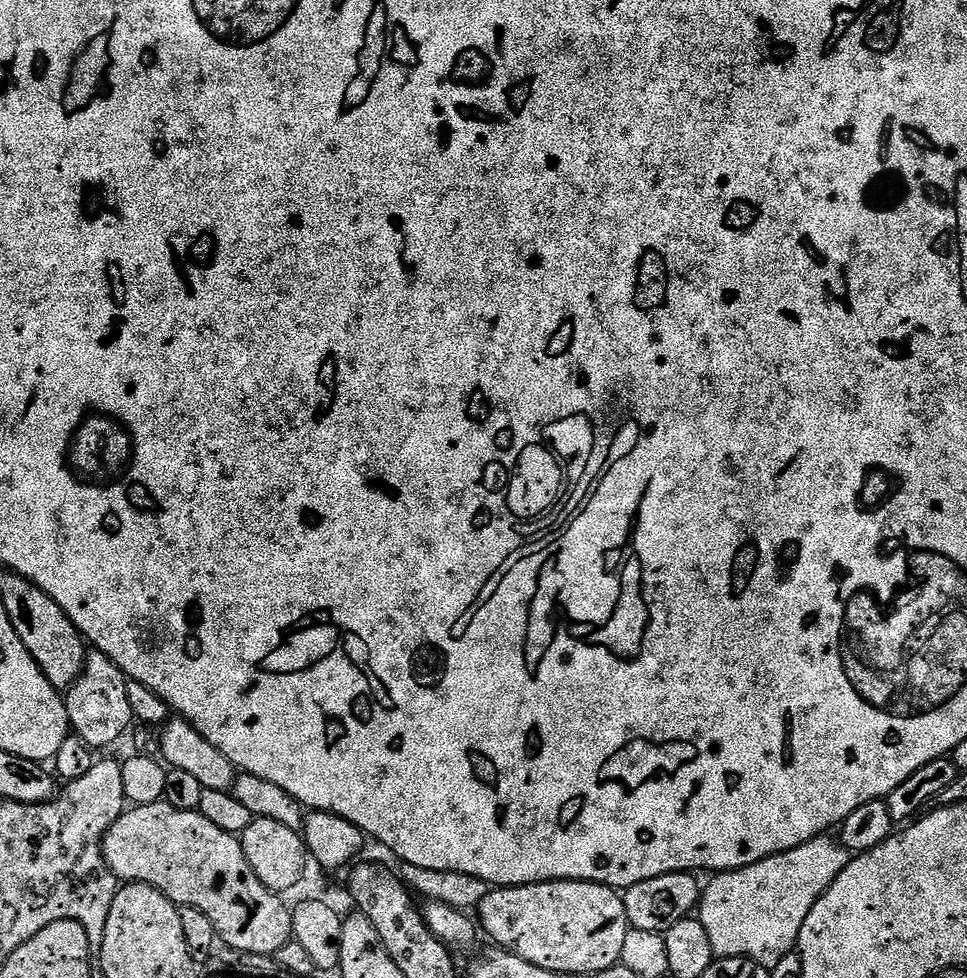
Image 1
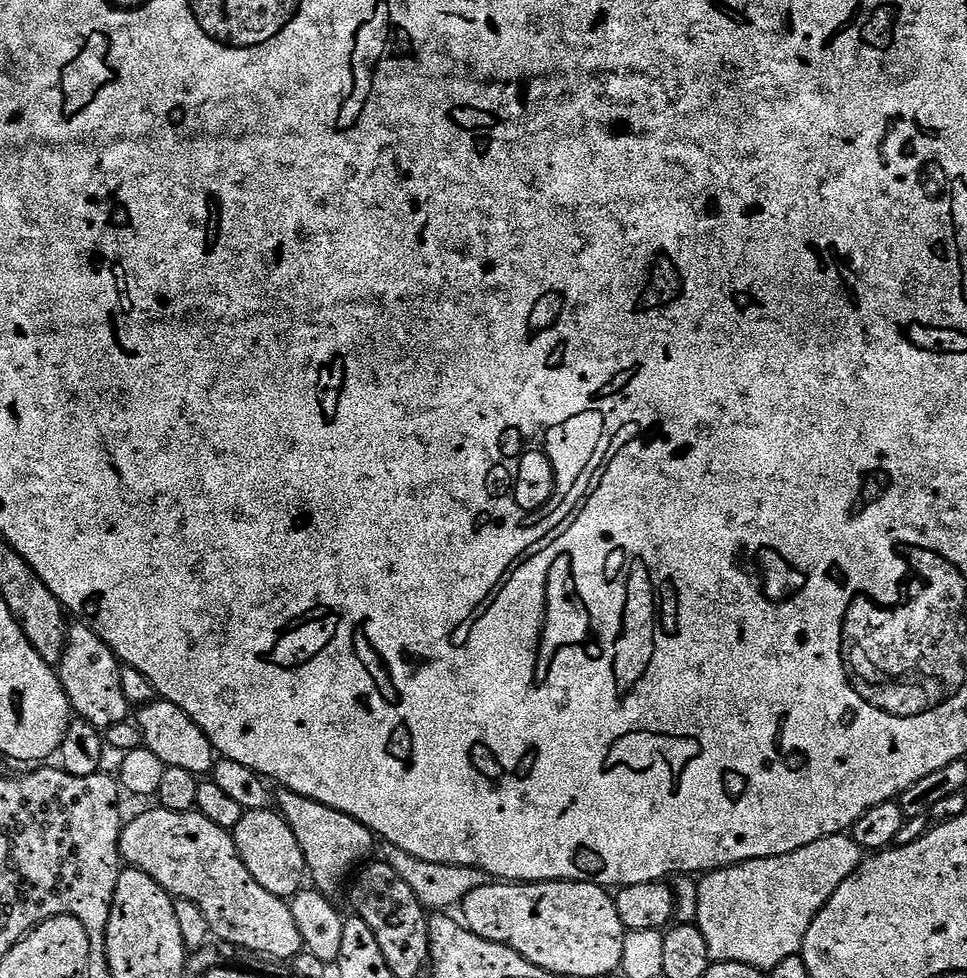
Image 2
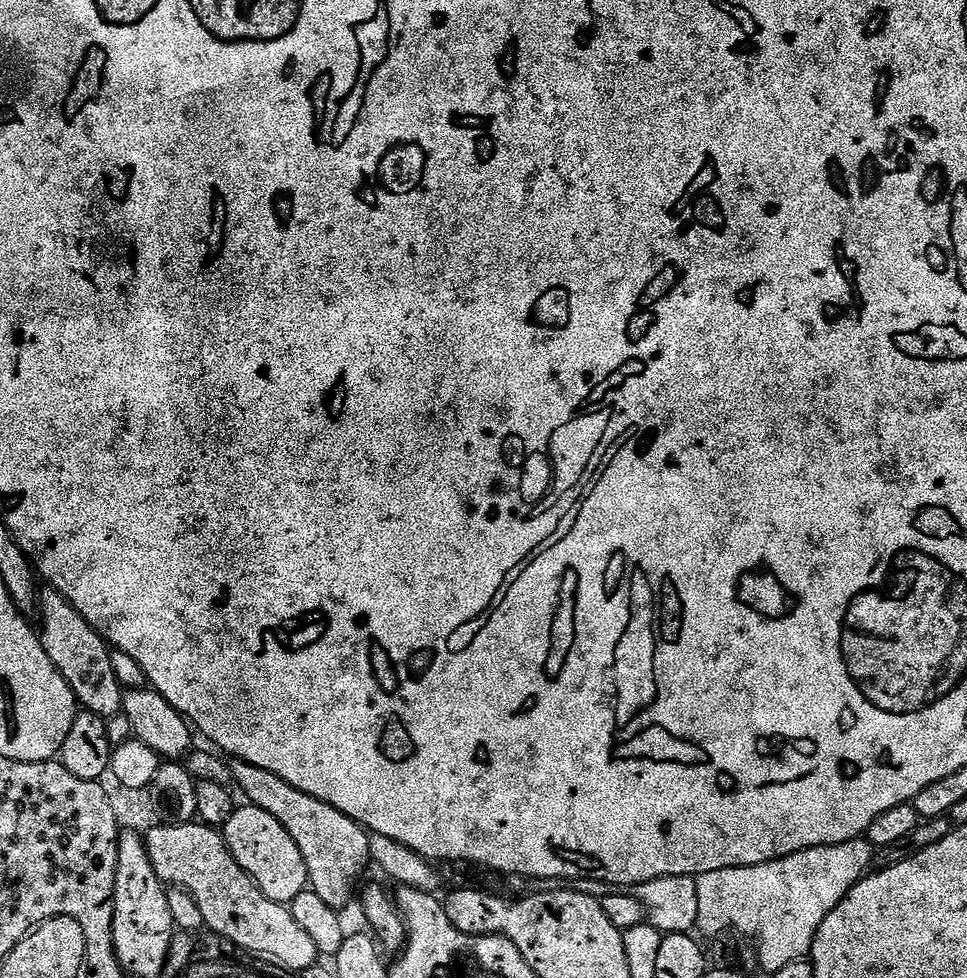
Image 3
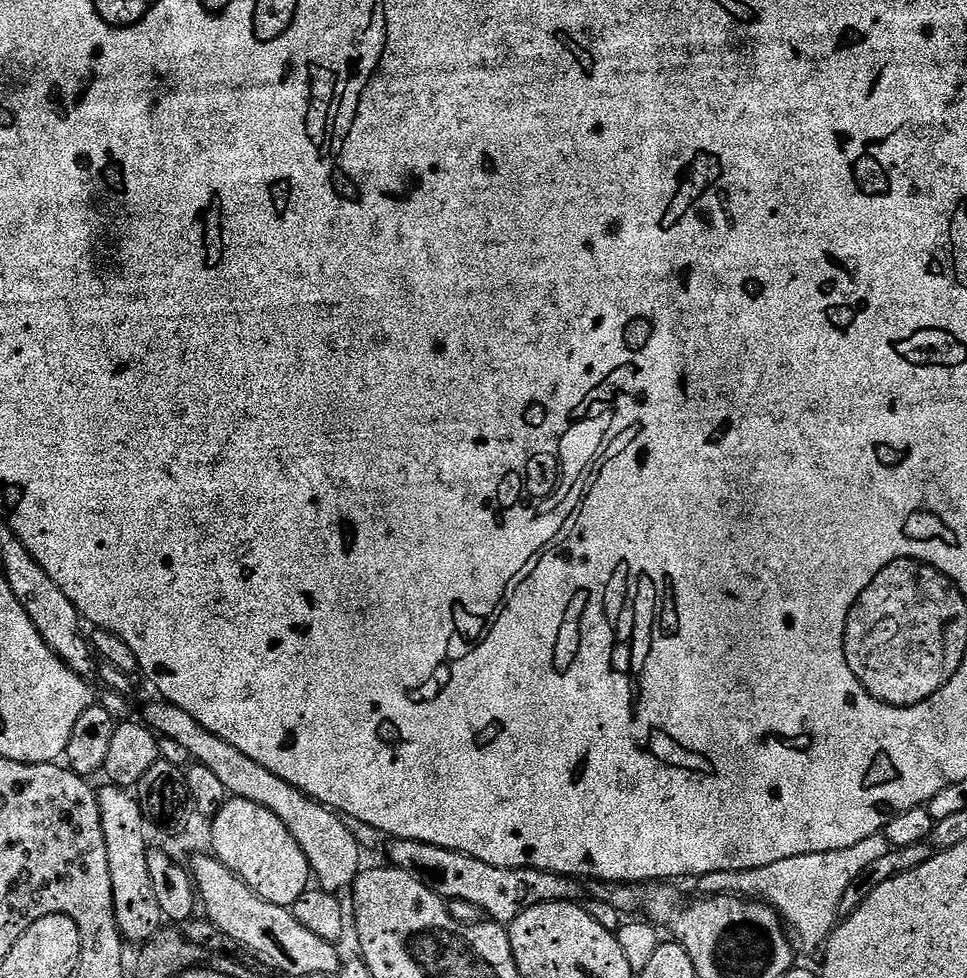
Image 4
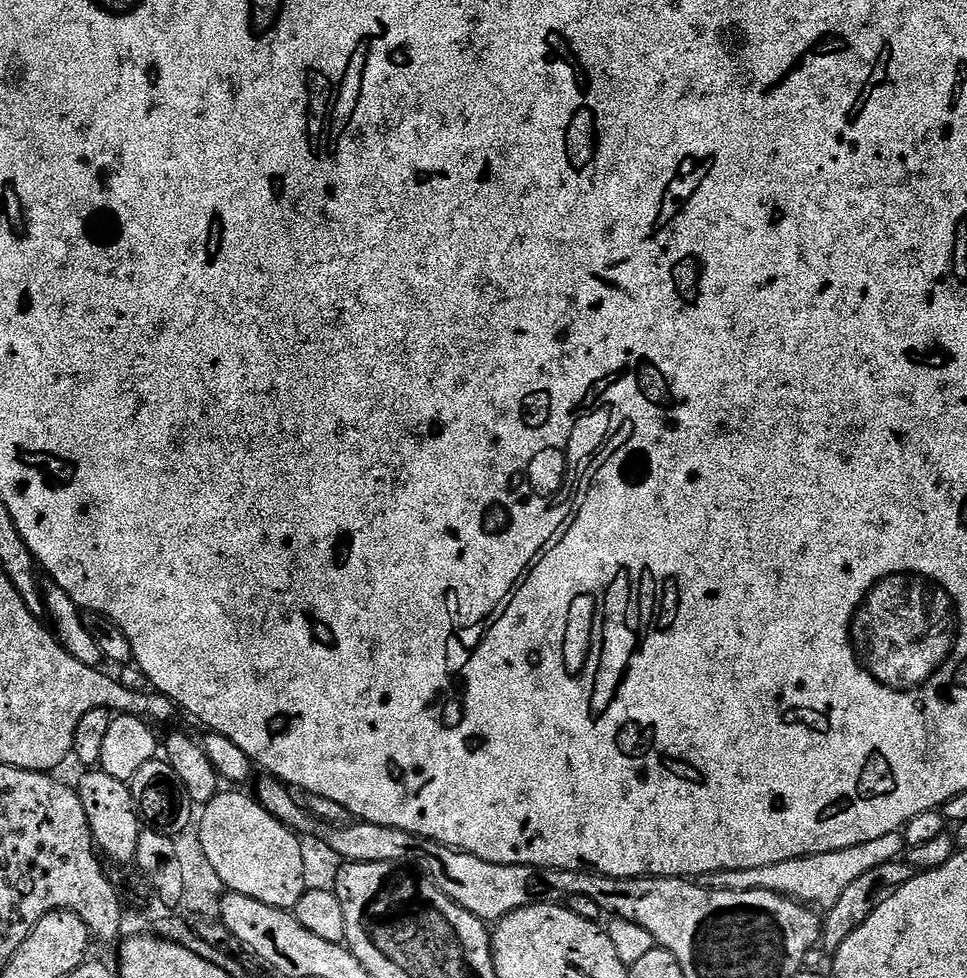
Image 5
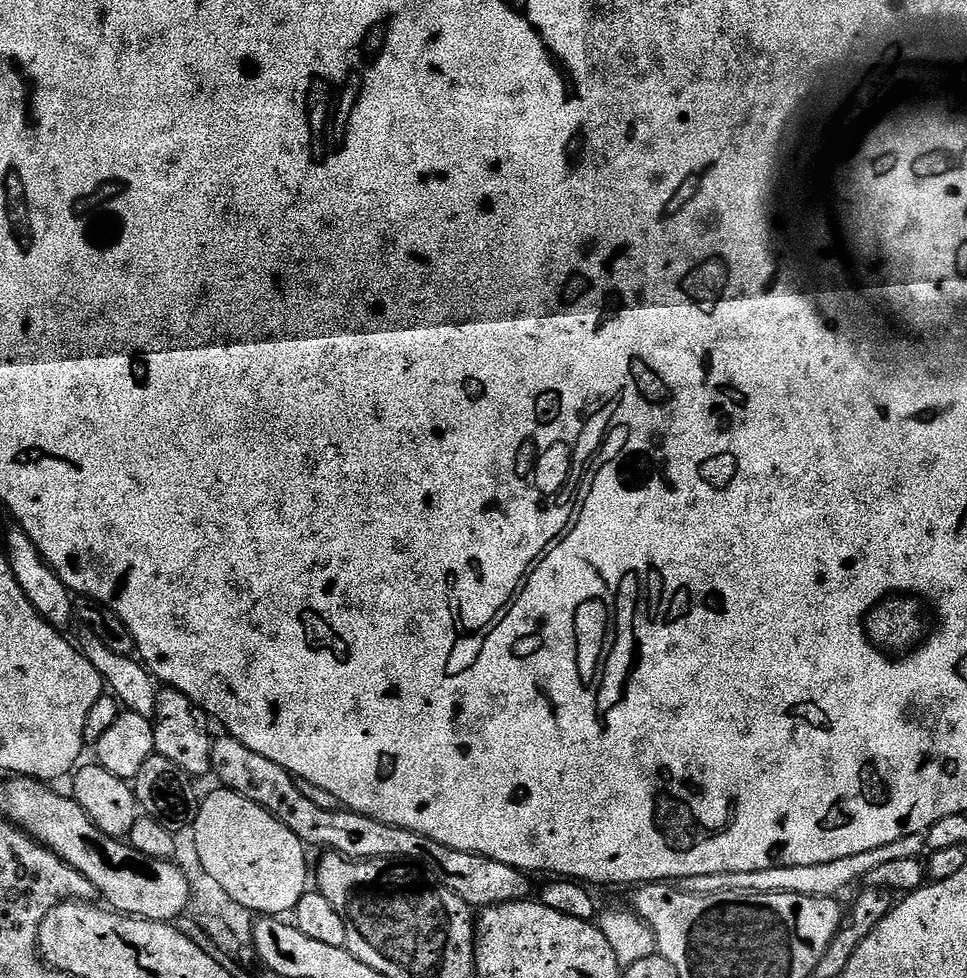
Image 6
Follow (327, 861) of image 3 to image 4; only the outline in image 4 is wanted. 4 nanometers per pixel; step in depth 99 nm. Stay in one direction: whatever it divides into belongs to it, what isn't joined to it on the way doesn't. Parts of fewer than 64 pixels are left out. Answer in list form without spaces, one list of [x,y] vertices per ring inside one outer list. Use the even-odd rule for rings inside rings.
[[[167,702],[159,703],[149,706],[146,717],[146,723],[153,732],[180,743],[185,750],[190,750],[195,763],[206,766],[206,770],[214,770],[214,775],[222,781],[222,786],[226,786],[229,797],[254,802],[277,816],[286,830],[290,830],[294,842],[302,846],[311,875],[325,892],[340,894],[343,893],[343,888],[344,891],[351,889],[362,871],[362,849],[337,813],[326,805],[319,804],[317,800],[312,800],[302,790],[290,786],[290,782],[278,778],[278,774],[270,774],[266,766],[258,766],[254,758],[246,758],[242,750],[230,746],[230,742],[222,742],[218,734],[210,734],[210,730],[194,722],[194,718],[186,714],[186,710]]]

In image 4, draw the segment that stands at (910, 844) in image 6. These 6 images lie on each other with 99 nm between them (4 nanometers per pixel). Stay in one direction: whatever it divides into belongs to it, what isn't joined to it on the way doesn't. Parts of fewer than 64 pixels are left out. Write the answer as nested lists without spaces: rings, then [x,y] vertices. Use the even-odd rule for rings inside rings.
[[[881,834],[862,838],[858,846],[846,846],[846,850],[782,858],[782,862],[774,862],[774,866],[762,866],[758,870],[706,874],[702,877],[702,884],[709,897],[737,895],[741,898],[755,898],[767,904],[790,929],[795,943],[812,952],[815,948],[816,951],[823,949],[828,937],[836,929],[842,897],[846,895],[850,882],[854,882],[854,878],[858,878],[866,866],[872,865],[889,851],[887,835]]]

